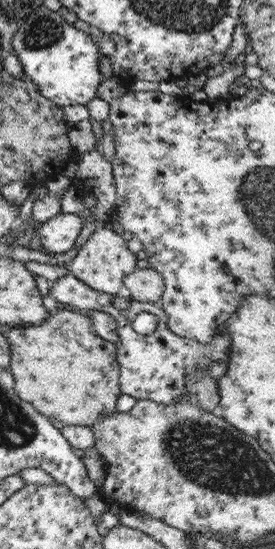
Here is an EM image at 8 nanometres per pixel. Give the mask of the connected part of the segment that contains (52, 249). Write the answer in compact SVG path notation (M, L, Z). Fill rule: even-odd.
M59 212L57 216L42 222L37 233L44 252L50 255L61 255L72 248L80 234L82 220L76 214Z

